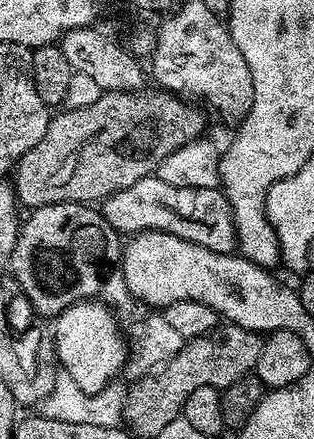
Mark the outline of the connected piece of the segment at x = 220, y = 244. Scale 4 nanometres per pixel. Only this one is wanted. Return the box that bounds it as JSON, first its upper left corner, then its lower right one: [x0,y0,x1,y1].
[101,174,238,254]

